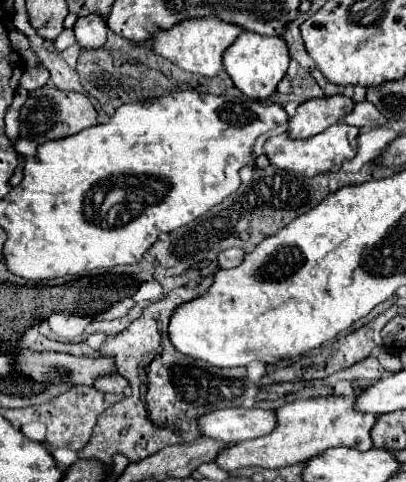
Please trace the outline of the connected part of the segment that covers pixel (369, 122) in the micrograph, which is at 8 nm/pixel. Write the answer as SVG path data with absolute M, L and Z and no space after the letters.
M368 101L356 103L354 111L350 115L346 115L344 121L348 125L354 125L354 127L382 127L382 125L388 123L388 119Z

